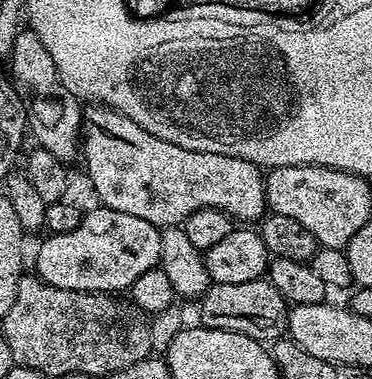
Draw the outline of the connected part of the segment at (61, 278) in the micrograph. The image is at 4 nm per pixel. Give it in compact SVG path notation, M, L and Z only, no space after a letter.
M105 206L97 207L83 215L76 230L70 230L68 234L55 232L47 235L47 240L38 248L38 279L62 290L118 294L121 293L121 288L122 291L129 290L132 282L140 278L140 274L159 267L162 258L162 234L155 224L144 222L144 218L136 218L136 214L112 210Z

